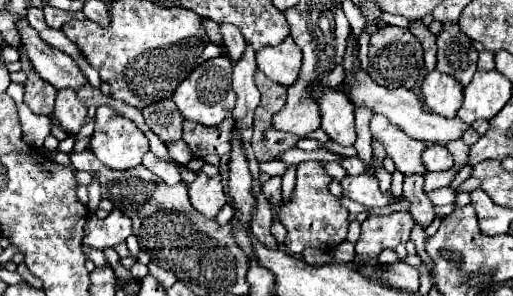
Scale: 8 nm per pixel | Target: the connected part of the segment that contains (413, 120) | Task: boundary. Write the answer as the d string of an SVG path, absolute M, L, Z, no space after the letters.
M354 35L348 37L348 47L346 47L346 53L344 53L342 63L344 63L344 75L354 79L352 83L350 81L344 83L344 91L348 91L350 101L356 107L366 107L366 109L372 109L374 113L386 115L394 125L398 125L410 137L420 139L424 143L440 143L440 145L446 145L448 141L460 139L462 133L466 131L468 125L462 123L458 117L446 119L446 117L440 117L440 115L434 115L434 113L426 111L422 107L422 101L418 99L418 95L414 91L410 91L410 89L386 89L386 87L378 85L376 81L372 81L370 75L364 73L362 67L360 67L360 59L358 59L358 53L356 53L356 37Z

